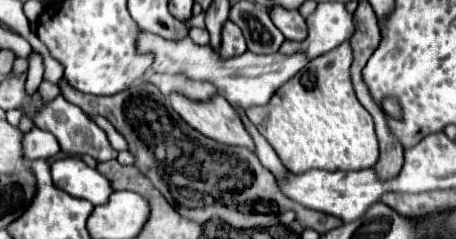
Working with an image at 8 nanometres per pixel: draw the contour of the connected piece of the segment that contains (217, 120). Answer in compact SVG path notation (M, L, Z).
M171 93L169 101L173 109L203 135L225 145L243 145L253 149L253 141L245 131L239 115L223 95L215 93L207 101L193 101L181 93Z

